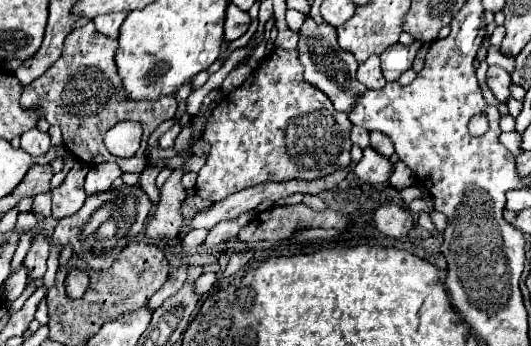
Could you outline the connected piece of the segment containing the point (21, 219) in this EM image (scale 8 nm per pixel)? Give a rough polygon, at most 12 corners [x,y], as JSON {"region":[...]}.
{"region":[[33,212],[18,213],[18,231],[36,227]]}

